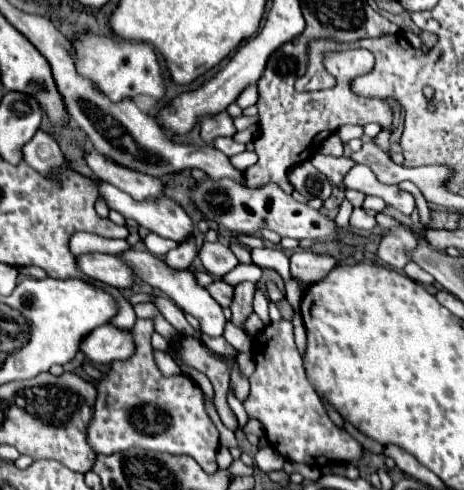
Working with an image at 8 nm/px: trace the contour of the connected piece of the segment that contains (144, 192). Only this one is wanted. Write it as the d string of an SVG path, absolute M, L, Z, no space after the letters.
M87 150L85 154L87 166L105 182L117 186L119 190L127 192L133 200L147 200L163 196L163 182L155 180L153 176L139 176L137 172L127 172L127 168L115 168L109 160L103 160L99 152Z

